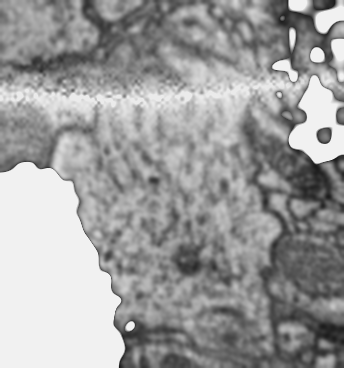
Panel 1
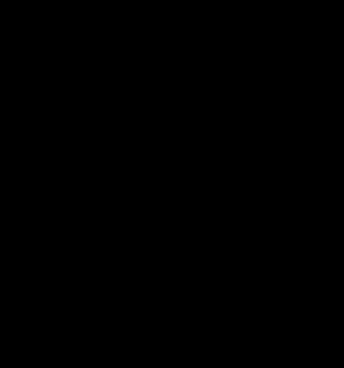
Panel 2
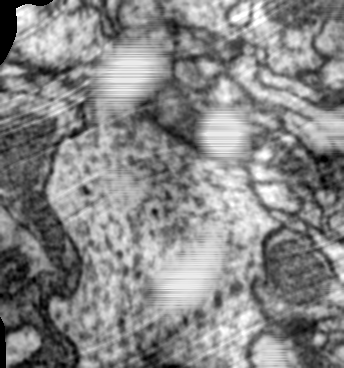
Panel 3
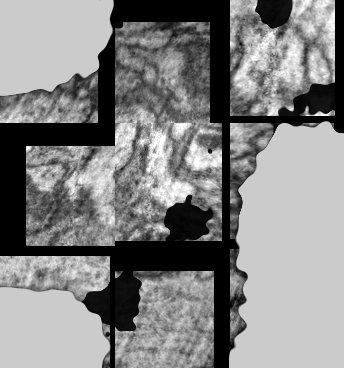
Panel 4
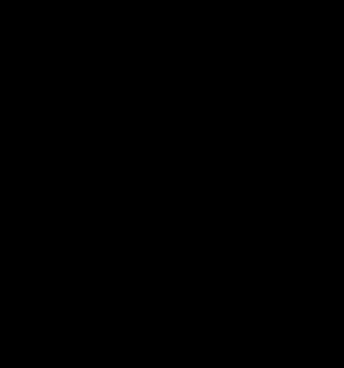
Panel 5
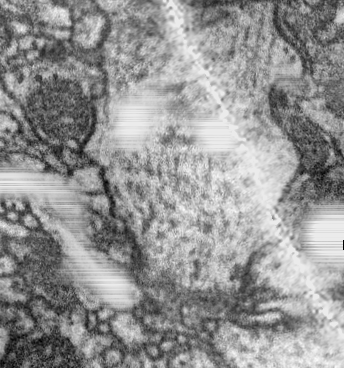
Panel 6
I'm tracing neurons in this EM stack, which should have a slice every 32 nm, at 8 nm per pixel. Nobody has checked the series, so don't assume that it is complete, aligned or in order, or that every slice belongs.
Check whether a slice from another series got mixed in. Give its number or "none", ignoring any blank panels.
4

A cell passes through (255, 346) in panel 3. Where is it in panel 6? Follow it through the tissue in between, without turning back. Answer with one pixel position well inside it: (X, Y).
(89, 30)

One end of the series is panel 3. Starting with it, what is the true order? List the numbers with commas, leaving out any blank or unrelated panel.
3, 6, 1

